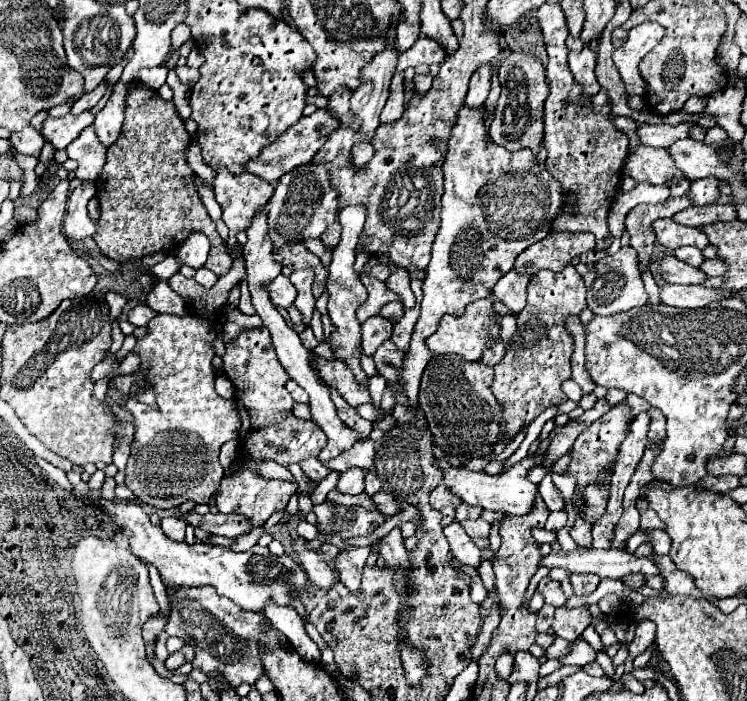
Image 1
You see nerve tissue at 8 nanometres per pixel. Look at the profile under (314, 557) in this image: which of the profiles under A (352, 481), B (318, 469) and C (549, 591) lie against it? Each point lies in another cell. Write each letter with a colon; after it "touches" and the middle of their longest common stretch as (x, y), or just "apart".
A: apart
B: apart
C: apart

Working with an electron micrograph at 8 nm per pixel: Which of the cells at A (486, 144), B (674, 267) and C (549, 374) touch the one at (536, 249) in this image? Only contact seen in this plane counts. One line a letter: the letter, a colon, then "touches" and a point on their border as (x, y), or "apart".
A: touches (526, 248)
B: apart
C: touches (550, 270)

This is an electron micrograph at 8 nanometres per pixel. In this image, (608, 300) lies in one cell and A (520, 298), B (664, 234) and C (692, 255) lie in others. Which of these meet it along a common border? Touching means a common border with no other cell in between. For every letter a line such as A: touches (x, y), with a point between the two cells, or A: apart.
A: apart
B: apart
C: apart

